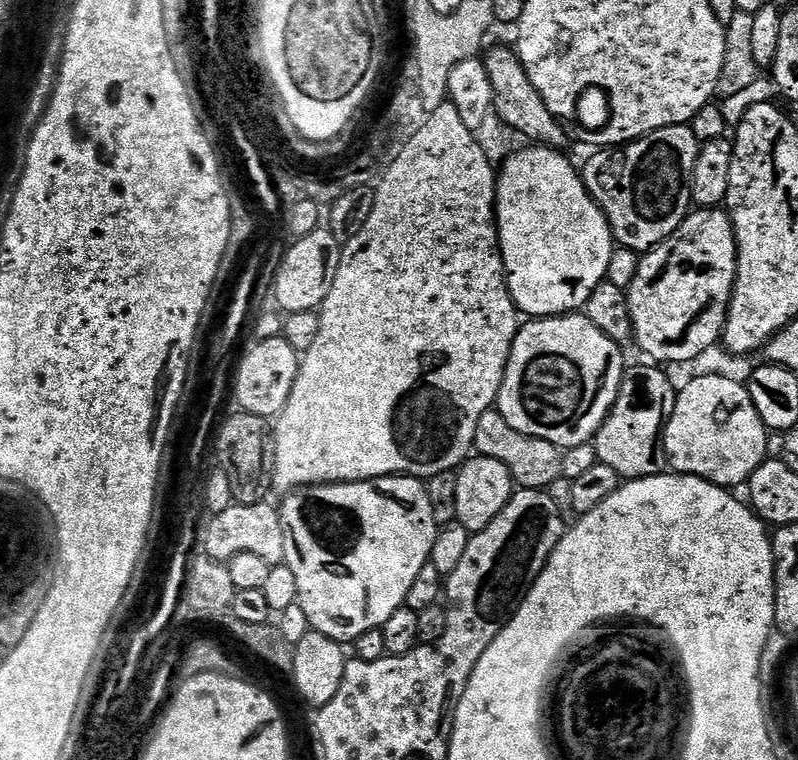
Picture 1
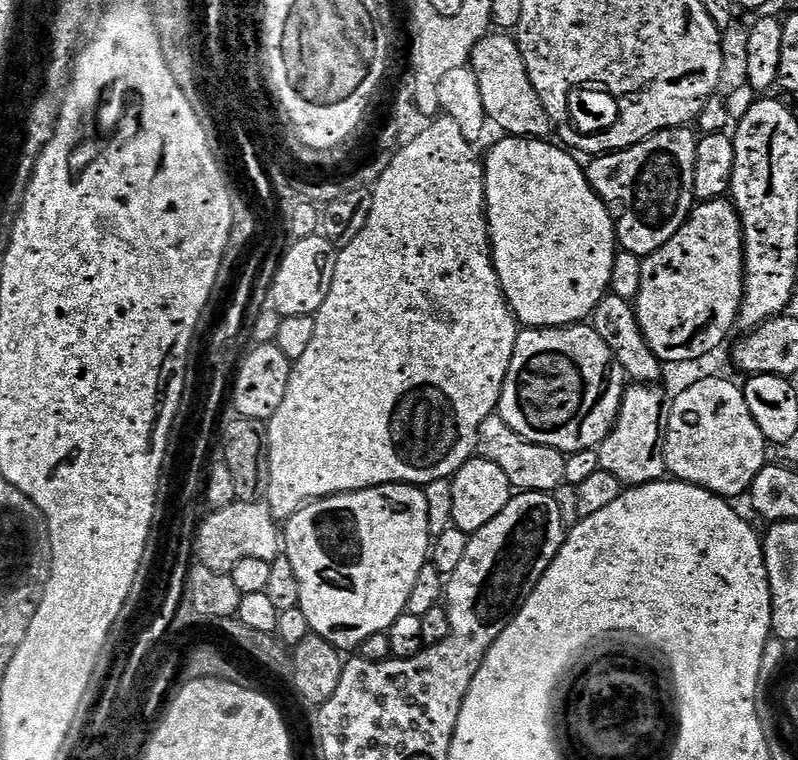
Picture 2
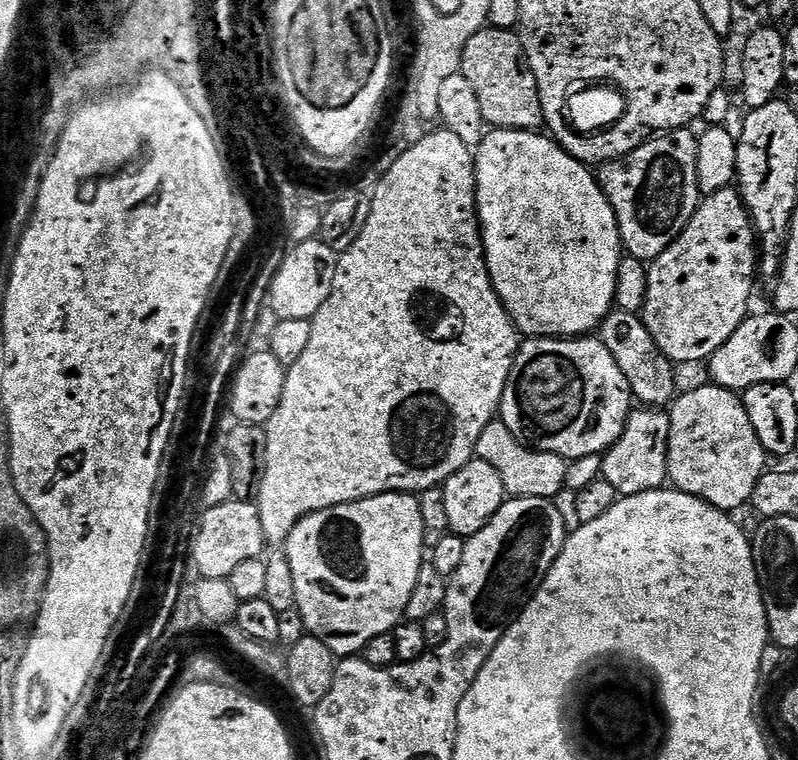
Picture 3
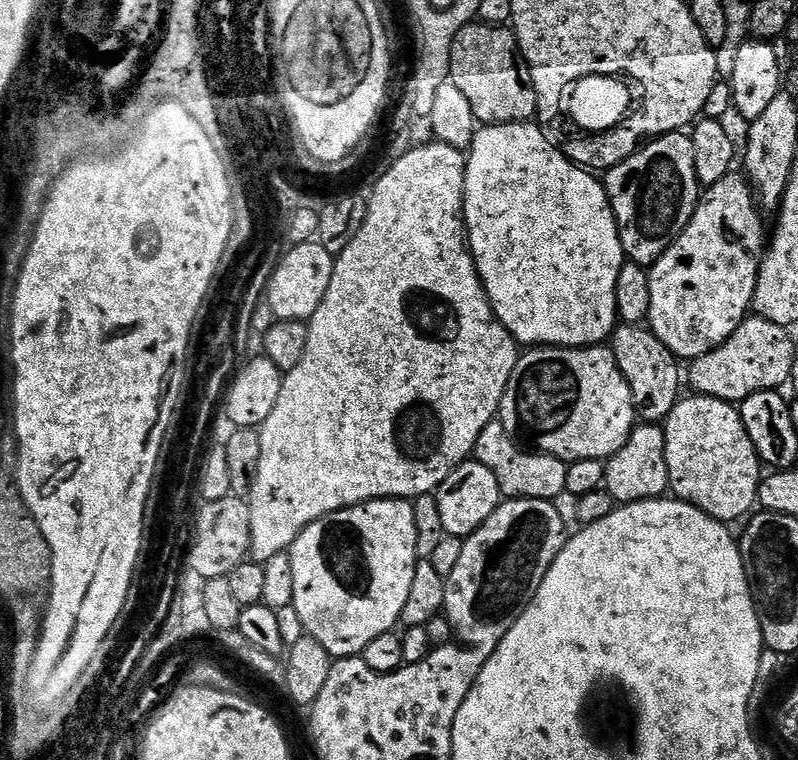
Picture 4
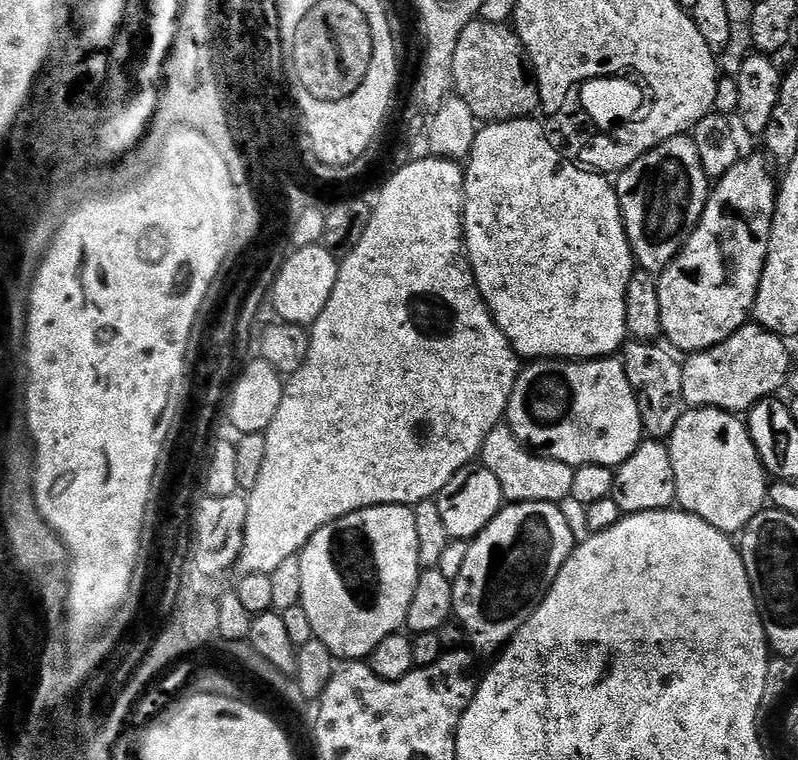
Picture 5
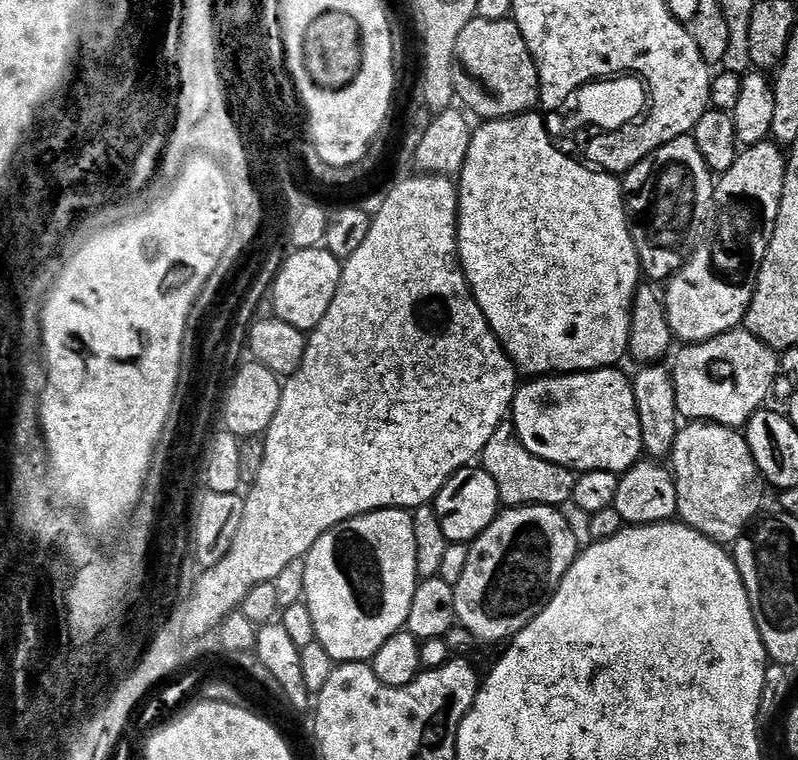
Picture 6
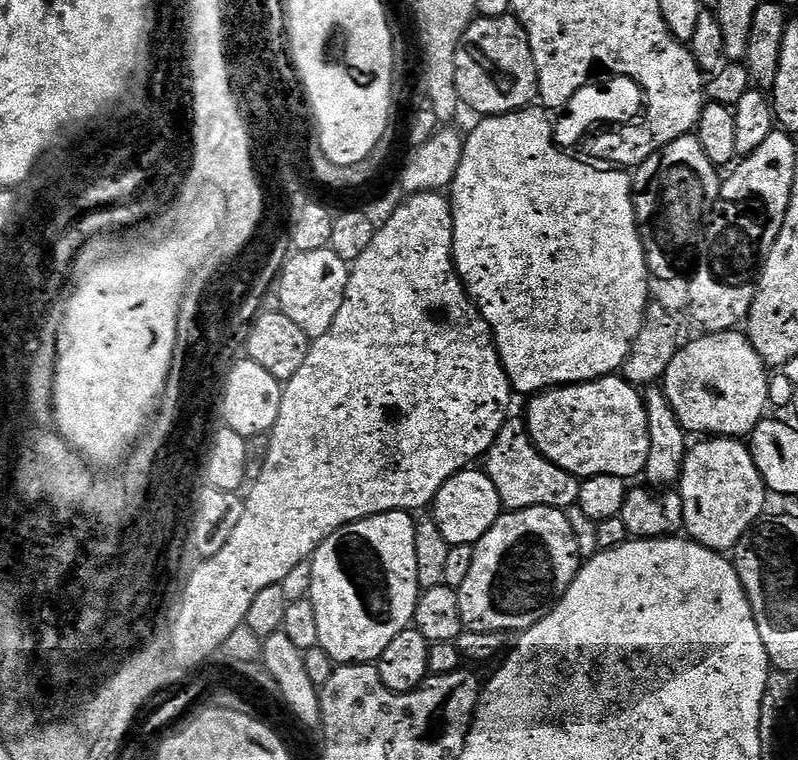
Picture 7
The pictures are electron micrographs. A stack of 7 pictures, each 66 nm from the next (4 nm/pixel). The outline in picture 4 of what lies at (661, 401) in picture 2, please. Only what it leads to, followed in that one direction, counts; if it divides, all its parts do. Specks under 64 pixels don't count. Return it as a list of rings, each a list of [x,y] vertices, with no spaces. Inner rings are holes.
[[[647,422],[637,423],[632,429],[632,434],[626,446],[606,461],[604,470],[604,488],[614,498],[617,505],[633,504],[643,500],[659,500],[667,497],[670,492],[670,470],[666,462],[666,438],[660,424],[649,424]]]

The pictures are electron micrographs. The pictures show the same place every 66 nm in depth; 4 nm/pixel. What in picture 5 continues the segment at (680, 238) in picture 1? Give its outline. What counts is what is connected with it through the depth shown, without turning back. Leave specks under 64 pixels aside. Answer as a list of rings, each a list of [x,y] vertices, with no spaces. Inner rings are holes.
[[[745,155],[715,181],[714,187],[709,191],[702,218],[684,243],[684,249],[673,258],[668,268],[659,273],[656,284],[661,306],[662,336],[664,340],[669,340],[667,343],[677,353],[691,354],[718,346],[743,324],[749,323],[753,315],[762,270],[768,257],[778,191],[777,177],[772,177],[772,172],[768,169],[769,161],[761,156]]]

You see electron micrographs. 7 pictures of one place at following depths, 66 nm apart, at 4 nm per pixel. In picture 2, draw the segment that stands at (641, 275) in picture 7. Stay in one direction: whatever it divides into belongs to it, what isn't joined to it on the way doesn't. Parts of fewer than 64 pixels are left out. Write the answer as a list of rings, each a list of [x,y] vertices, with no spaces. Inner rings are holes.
[[[505,135],[504,140],[500,140],[492,149],[488,152],[488,157],[485,155],[483,157],[482,163],[484,166],[484,205],[488,208],[488,237],[492,240],[492,261],[494,262],[494,270],[498,274],[498,282],[502,286],[504,291],[504,297],[508,299],[508,307],[512,309],[515,314],[517,321],[524,328],[566,328],[570,324],[579,324],[581,322],[587,321],[593,310],[598,306],[598,302],[602,302],[602,298],[609,295],[609,288],[611,286],[611,271],[614,268],[614,260],[616,253],[618,251],[618,241],[616,238],[616,226],[612,223],[612,215],[608,213],[608,208],[602,202],[602,198],[596,193],[595,190],[590,186],[588,181],[587,171],[582,167],[575,155],[571,151],[565,150],[559,143],[549,142],[548,140],[523,140],[520,136],[509,136]]]

